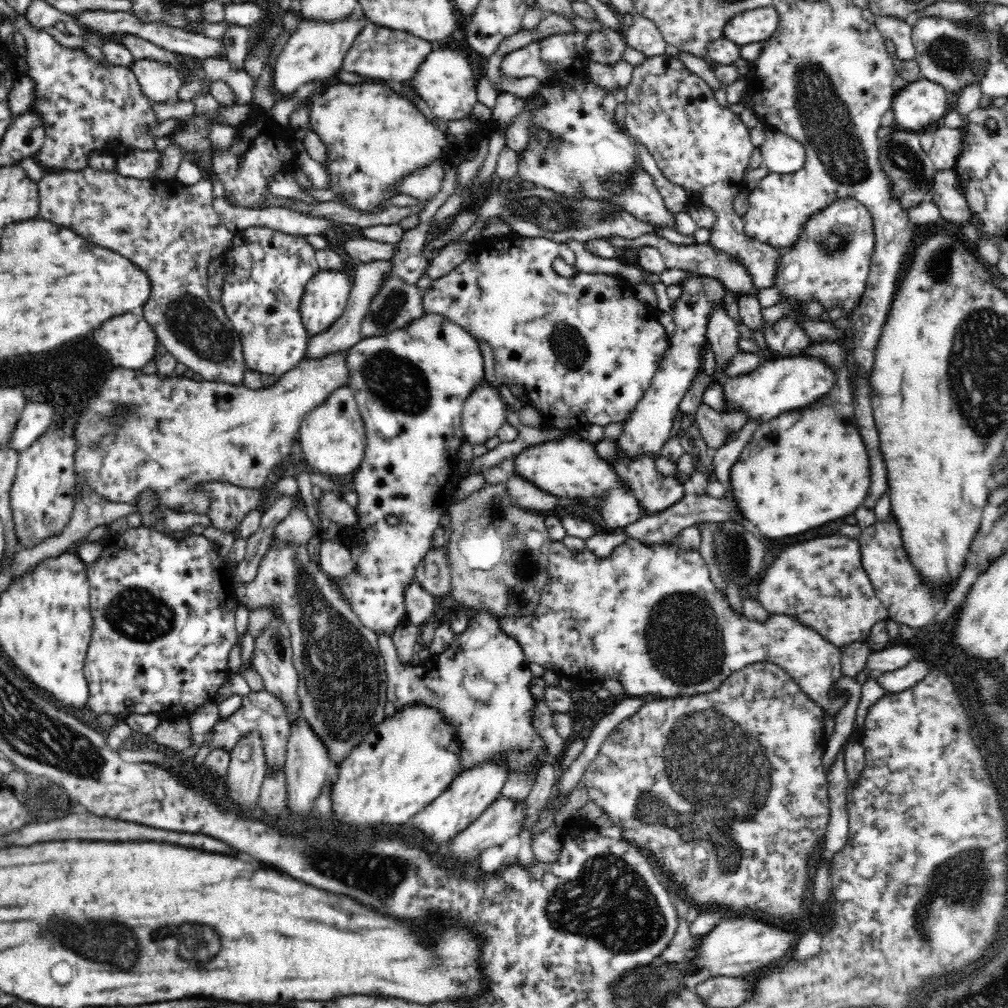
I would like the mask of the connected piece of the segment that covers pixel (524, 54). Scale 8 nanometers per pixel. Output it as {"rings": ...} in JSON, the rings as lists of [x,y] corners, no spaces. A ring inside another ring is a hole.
{"rings":[[[542,39],[527,47],[515,50],[504,58],[503,71],[506,79],[537,76],[542,84],[547,83],[553,74],[553,67],[541,57]]]}

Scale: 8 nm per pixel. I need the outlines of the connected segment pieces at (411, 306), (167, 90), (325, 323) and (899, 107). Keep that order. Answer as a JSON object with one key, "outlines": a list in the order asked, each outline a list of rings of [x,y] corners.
{"outlines":[[[[390,272],[390,274],[384,276],[384,280],[382,280],[382,284],[378,288],[378,294],[374,296],[370,304],[367,316],[362,319],[360,333],[362,333],[362,338],[364,339],[382,336],[399,328],[405,328],[408,323],[418,320],[422,316],[425,316],[422,309],[422,290],[415,284],[404,282],[399,276]]],[[[153,58],[132,60],[130,70],[137,76],[143,94],[156,102],[178,100],[178,88],[183,83],[175,66]]],[[[320,269],[308,280],[299,310],[309,336],[330,328],[344,313],[352,287],[344,270]]],[[[918,78],[905,84],[893,98],[894,127],[924,132],[925,128],[949,112],[951,102],[951,94],[941,84]]]]}

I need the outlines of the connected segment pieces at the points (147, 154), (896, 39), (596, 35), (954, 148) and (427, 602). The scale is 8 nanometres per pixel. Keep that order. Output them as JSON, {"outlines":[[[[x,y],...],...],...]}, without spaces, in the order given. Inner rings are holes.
{"outlines":[[[[130,148],[116,157],[116,169],[114,172],[124,177],[155,179],[158,160],[160,160],[158,151]]],[[[881,15],[876,17],[875,25],[884,38],[893,42],[896,58],[900,61],[914,60],[915,48],[910,35],[910,19],[902,20],[899,17]]],[[[605,26],[598,31],[586,33],[584,46],[588,50],[589,60],[600,64],[616,64],[622,60],[627,44],[623,32]]],[[[940,127],[934,133],[934,146],[929,157],[937,170],[955,169],[962,144],[962,133],[958,129]]],[[[416,578],[404,588],[404,611],[414,626],[426,623],[434,614],[434,596]]]]}

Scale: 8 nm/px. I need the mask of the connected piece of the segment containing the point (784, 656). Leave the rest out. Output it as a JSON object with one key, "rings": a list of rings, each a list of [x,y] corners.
{"rings":[[[627,539],[624,543],[616,546],[612,553],[606,557],[594,555],[588,549],[569,551],[562,544],[562,541],[552,541],[550,543],[549,563],[546,570],[548,580],[540,590],[540,602],[538,602],[532,614],[526,616],[509,617],[504,616],[500,620],[500,626],[505,634],[515,638],[520,647],[524,650],[524,655],[529,663],[536,663],[546,669],[552,671],[556,675],[566,674],[566,676],[576,676],[576,678],[596,678],[608,681],[617,680],[622,683],[626,693],[630,697],[640,697],[644,694],[656,694],[664,699],[674,697],[695,696],[698,694],[707,694],[716,690],[728,679],[733,673],[741,670],[748,664],[755,663],[771,663],[780,666],[800,688],[816,702],[825,712],[838,713],[849,699],[849,694],[843,696],[830,697],[830,688],[835,687],[835,683],[839,678],[843,677],[842,673],[842,652],[840,647],[832,645],[817,630],[802,624],[795,616],[787,613],[776,612],[769,613],[764,621],[748,619],[742,612],[735,611],[730,602],[726,598],[726,594],[716,589],[714,582],[710,579],[706,562],[702,559],[699,551],[678,551],[671,542],[668,544],[651,544],[647,545],[636,539]]]}

